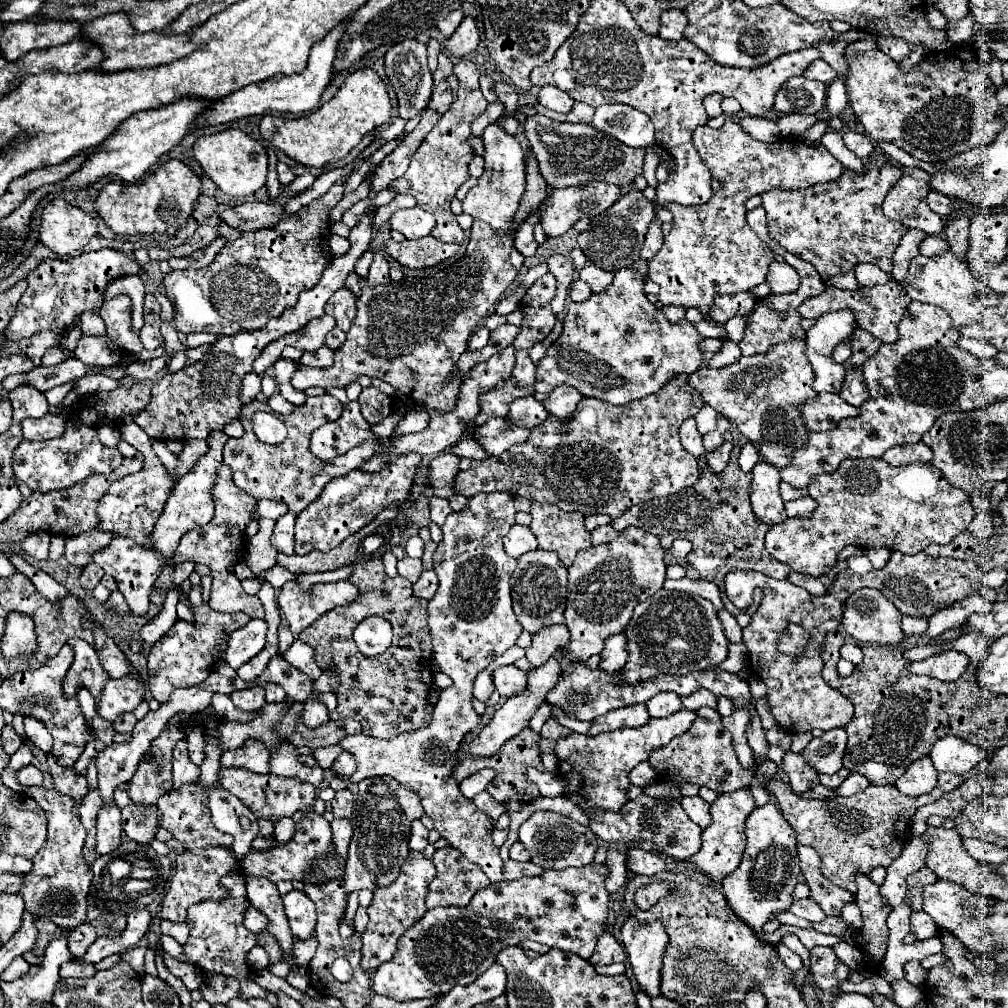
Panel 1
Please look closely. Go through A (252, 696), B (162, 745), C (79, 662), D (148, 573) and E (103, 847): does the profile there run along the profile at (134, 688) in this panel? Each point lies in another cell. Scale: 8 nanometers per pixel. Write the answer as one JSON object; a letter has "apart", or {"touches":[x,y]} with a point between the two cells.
{"A":"apart","B":"apart","C":{"touches":[102,690]},"D":"apart","E":"apart"}

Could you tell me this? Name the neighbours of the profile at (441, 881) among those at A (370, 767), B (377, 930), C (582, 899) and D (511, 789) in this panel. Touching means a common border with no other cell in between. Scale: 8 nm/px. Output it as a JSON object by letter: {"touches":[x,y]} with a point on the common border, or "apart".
{"A":{"touches":[471,862]},"B":{"touches":[430,882]},"C":{"touches":[458,906]},"D":"apart"}

